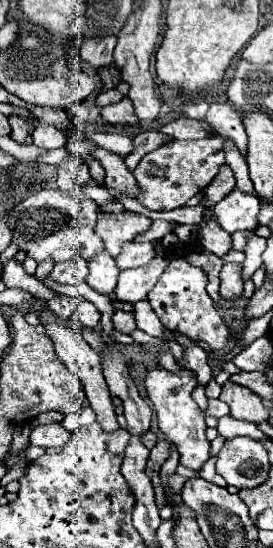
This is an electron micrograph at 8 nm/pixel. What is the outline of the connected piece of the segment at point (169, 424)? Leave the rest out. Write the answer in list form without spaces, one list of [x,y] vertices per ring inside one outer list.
[[[150,368],[144,378],[148,398],[152,400],[156,414],[158,414],[158,426],[166,440],[174,444],[180,452],[180,464],[200,470],[202,464],[210,458],[210,442],[206,440],[206,422],[204,412],[198,408],[198,404],[192,400],[192,390],[196,388],[196,374],[192,370],[178,370],[170,372],[164,368]]]

